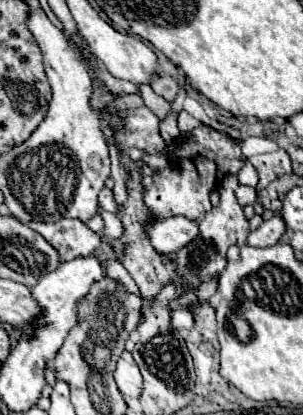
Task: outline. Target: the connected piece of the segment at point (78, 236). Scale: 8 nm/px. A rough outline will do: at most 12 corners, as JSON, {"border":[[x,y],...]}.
{"border":[[80,219],[56,223],[28,221],[60,261],[92,255],[100,233]]}

